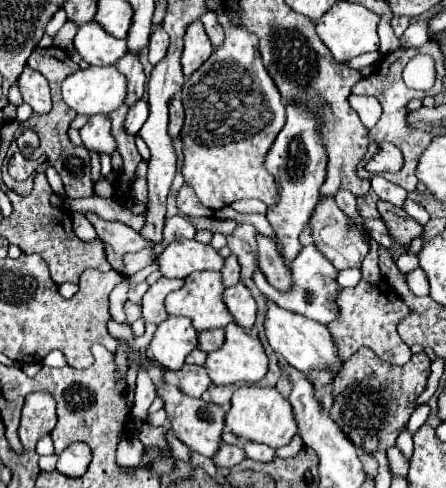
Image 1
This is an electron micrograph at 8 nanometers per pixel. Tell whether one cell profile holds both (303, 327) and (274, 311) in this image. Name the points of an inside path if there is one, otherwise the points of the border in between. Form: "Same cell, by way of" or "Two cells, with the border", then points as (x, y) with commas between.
Same cell, by way of (289, 323)

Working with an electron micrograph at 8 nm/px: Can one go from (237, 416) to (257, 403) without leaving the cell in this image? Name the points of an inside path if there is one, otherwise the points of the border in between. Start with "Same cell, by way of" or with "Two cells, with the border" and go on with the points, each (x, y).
Same cell, by way of (247, 411)

